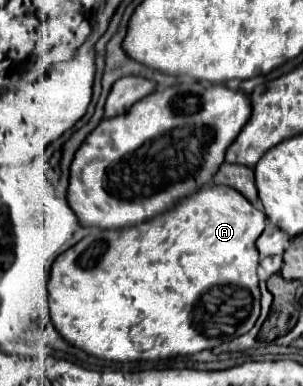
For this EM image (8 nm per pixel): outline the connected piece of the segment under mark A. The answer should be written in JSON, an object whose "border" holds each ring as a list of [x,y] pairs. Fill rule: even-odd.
{"border":[[[211,185],[211,187],[201,187],[195,195],[189,195],[177,203],[175,209],[167,211],[165,215],[153,217],[147,223],[127,227],[123,231],[103,231],[103,229],[93,229],[91,235],[81,239],[77,245],[61,253],[51,269],[51,279],[49,279],[49,303],[51,303],[51,321],[59,335],[69,341],[71,345],[83,349],[89,355],[109,359],[109,361],[158,361],[166,360],[167,357],[177,357],[177,355],[193,355],[205,349],[215,349],[223,343],[233,341],[235,337],[245,335],[257,321],[259,317],[259,279],[257,279],[257,265],[259,265],[259,251],[255,241],[261,237],[263,227],[265,227],[265,213],[255,209],[239,191],[223,185]]]}

